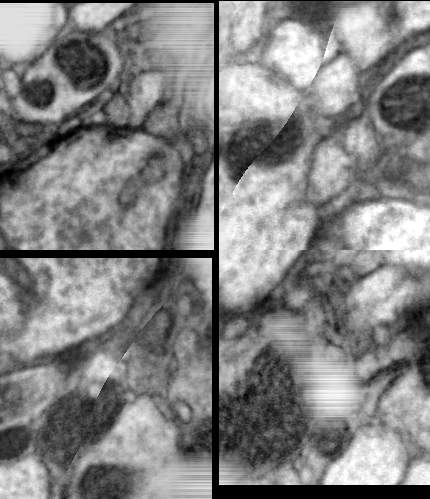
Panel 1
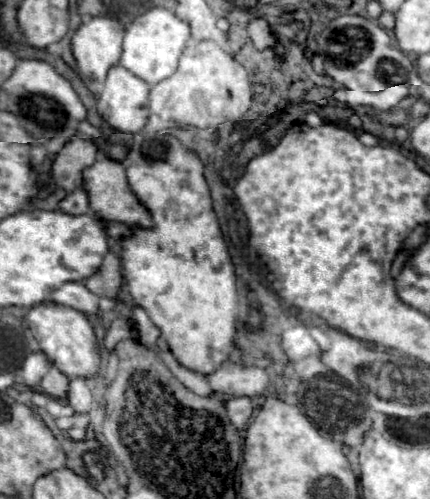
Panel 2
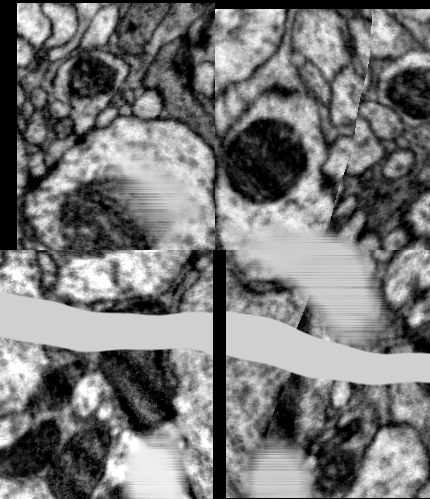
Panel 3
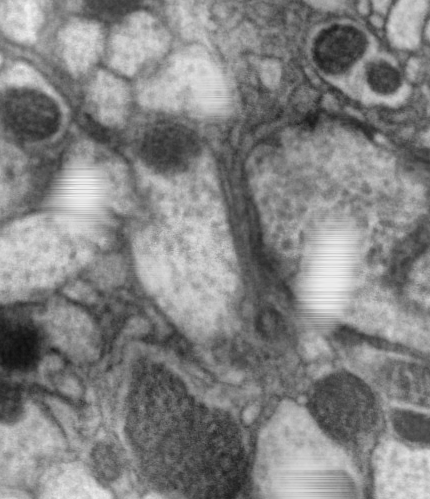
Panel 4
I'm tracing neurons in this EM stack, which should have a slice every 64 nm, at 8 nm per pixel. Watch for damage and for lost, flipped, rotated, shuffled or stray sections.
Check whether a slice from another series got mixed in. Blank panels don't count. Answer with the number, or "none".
none

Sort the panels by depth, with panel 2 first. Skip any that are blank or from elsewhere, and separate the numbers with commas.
2, 4, 1, 3

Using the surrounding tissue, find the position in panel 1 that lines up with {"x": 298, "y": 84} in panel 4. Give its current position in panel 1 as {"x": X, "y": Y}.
{"x": 124, "y": 97}

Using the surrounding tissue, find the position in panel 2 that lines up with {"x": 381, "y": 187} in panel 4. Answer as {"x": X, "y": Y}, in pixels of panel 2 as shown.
{"x": 370, "y": 188}

